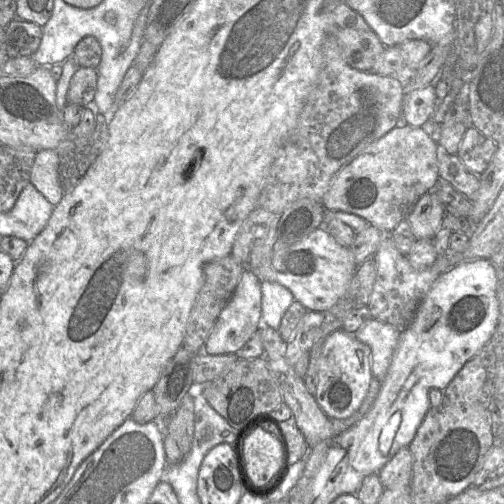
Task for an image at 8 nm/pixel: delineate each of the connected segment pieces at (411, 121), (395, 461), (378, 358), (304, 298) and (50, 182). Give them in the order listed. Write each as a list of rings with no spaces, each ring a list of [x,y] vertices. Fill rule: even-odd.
[[[435,86],[423,88],[404,94],[402,117],[412,127],[422,127],[431,118],[435,104]]]
[[[409,447],[401,448],[378,472],[385,489],[410,488],[413,456]]]
[[[370,318],[354,335],[370,347],[372,375],[382,381],[392,361],[400,332],[391,324]]]
[[[321,226],[299,242],[276,253],[269,264],[250,270],[261,282],[277,282],[288,288],[294,300],[299,301],[307,310],[325,312],[344,295],[358,266],[351,249],[341,246]]]
[[[56,150],[37,152],[30,180],[53,206],[61,202],[63,188],[59,178],[59,157]]]

